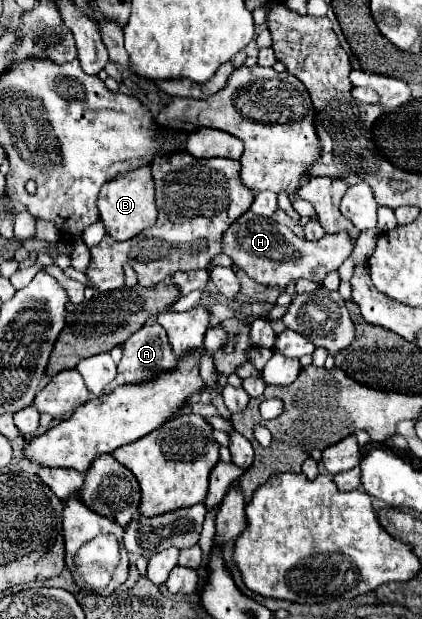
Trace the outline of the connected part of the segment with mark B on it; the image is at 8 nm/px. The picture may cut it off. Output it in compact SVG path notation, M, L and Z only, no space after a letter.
M141 167L141 169L135 169L133 173L127 173L125 177L117 177L117 181L109 181L109 185L105 185L99 193L97 207L99 207L101 221L105 225L105 233L115 241L127 241L139 235L143 229L151 227L157 221L151 169Z

